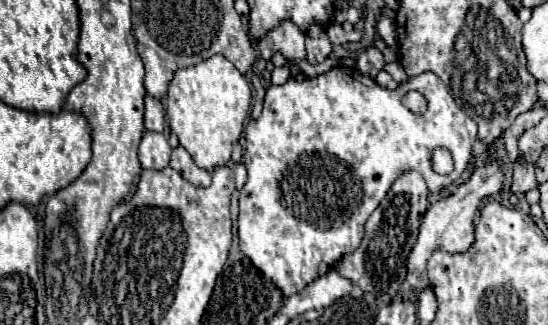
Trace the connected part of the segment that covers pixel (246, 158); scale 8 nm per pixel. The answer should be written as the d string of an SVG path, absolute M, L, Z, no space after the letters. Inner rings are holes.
M333 67L331 71L323 73L323 75L317 75L317 77L311 77L311 79L303 79L303 81L297 81L297 79L289 79L285 85L281 87L269 87L267 89L267 95L265 95L265 103L263 103L263 113L259 119L251 119L245 127L245 155L243 155L243 165L247 167L247 183L243 185L243 189L239 191L241 197L239 197L239 245L241 245L241 251L245 253L245 257L251 259L251 263L261 269L261 273L265 273L265 277L269 277L283 293L285 297L289 295L295 295L299 293L309 281L317 279L319 275L327 273L329 267L339 261L341 257L345 257L347 253L351 253L353 249L357 249L357 245L361 243L363 239L363 231L365 231L365 221L369 219L369 215L379 207L379 203L383 201L383 197L387 195L387 191L391 189L391 185L395 183L395 179L403 173L403 171L409 171L409 169L415 169L419 171L425 181L427 181L427 187L433 195L437 195L443 187L451 185L455 179L459 179L459 175L465 171L465 165L469 163L469 159L473 157L471 153L471 147L475 143L475 137L477 137L477 123L465 115L465 111L455 103L455 99L451 97L449 89L445 87L445 83L435 75L435 73L421 73L417 77L409 77L399 89L395 91L387 91L383 87L379 87L373 79L357 73L357 69L353 67ZM407 91L419 91L425 99L427 99L427 111L423 115L413 115L409 109L405 109L401 105L401 97L407 93ZM435 147L447 147L451 153L453 153L453 161L455 161L455 169L453 173L449 175L439 175L431 169L431 161L429 161L429 155Z

